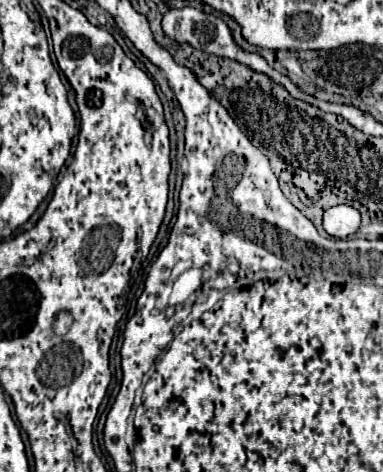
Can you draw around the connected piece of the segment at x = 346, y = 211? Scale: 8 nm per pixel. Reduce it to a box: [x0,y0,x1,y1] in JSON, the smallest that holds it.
[324,205,360,239]

